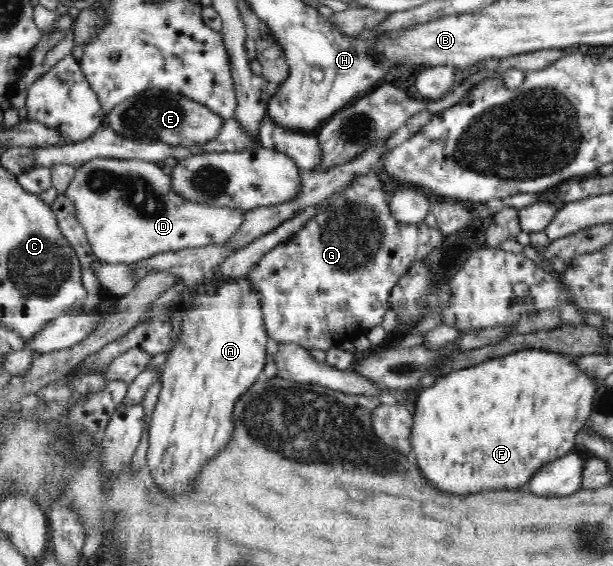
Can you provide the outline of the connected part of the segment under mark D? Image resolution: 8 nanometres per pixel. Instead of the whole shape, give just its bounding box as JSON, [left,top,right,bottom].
[65,157,247,264]

